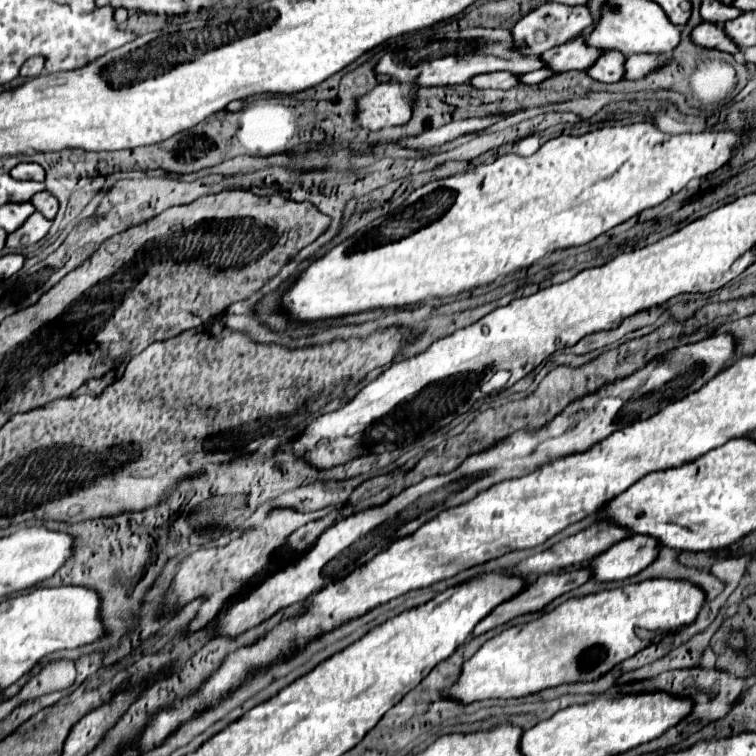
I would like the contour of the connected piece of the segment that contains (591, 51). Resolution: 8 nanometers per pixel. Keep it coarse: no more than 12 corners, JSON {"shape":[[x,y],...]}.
{"shape":[[576,36],[542,60],[554,72],[588,70],[604,50]]}

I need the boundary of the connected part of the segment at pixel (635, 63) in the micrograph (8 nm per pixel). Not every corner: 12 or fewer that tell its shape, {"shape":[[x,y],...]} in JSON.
{"shape":[[634,54],[624,78],[637,80],[664,68],[668,54]]}

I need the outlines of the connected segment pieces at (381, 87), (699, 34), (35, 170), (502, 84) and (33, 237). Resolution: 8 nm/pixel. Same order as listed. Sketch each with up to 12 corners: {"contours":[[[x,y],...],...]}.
{"contours":[[[394,78],[358,96],[360,128],[382,130],[412,118],[416,84]],[[702,22],[692,40],[704,48],[738,54],[722,26]],[[22,162],[10,170],[16,180],[44,182],[44,168]],[[510,72],[474,76],[476,88],[508,88],[518,86],[520,78]],[[34,212],[18,230],[8,234],[6,246],[36,244],[52,222]]]}

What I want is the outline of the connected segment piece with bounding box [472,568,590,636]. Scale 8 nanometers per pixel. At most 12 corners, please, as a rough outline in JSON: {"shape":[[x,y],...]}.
{"shape":[[588,568],[542,574],[496,606],[472,636],[538,612],[590,580]]}

